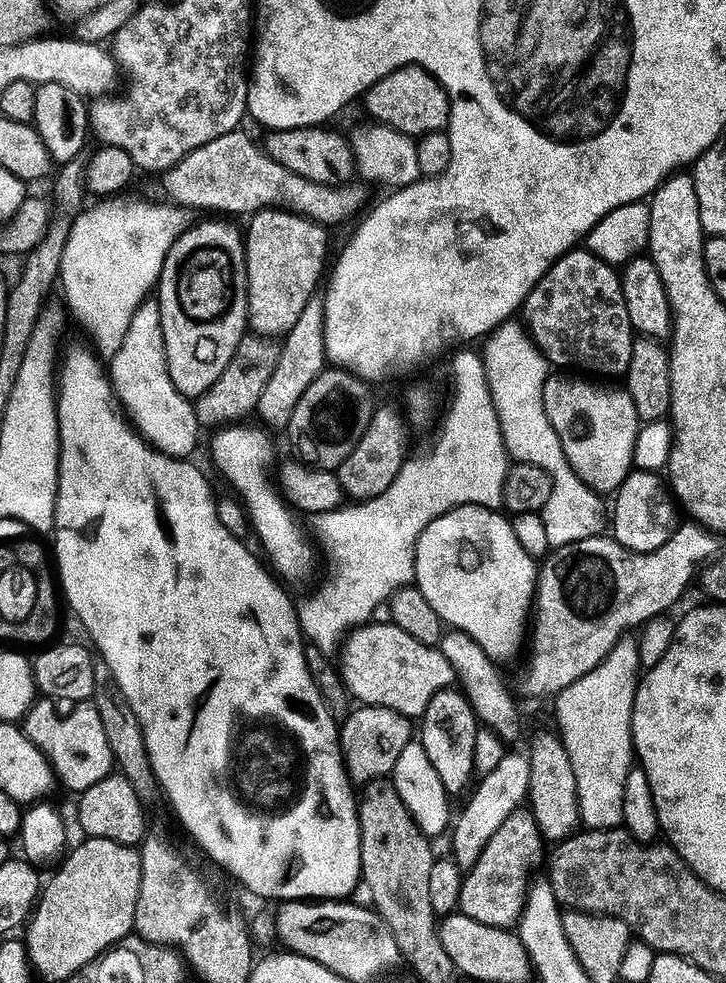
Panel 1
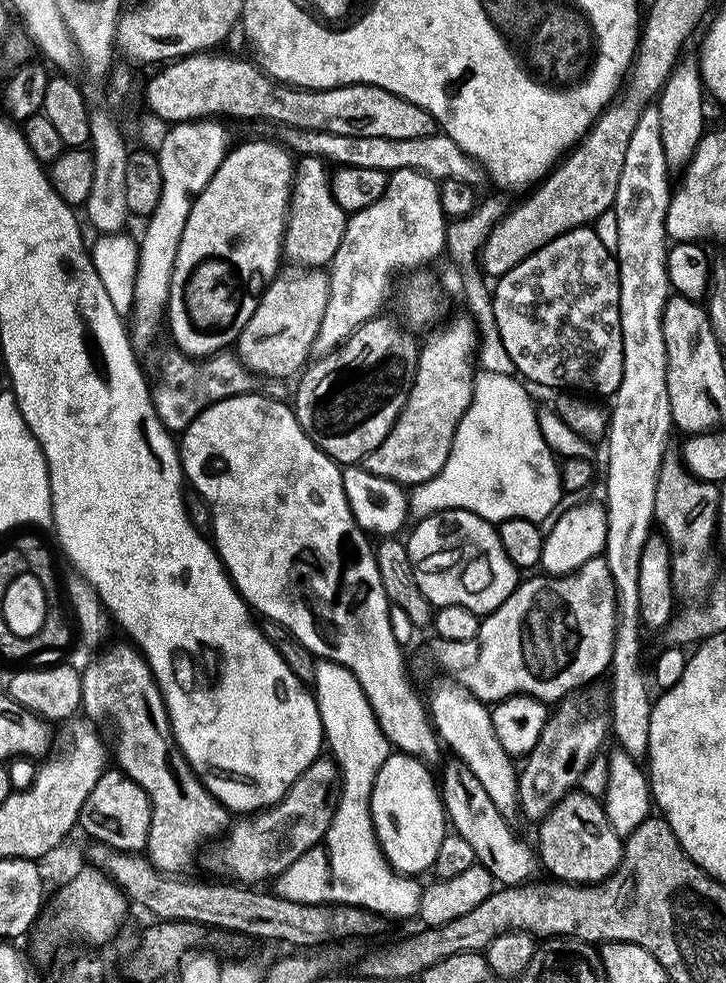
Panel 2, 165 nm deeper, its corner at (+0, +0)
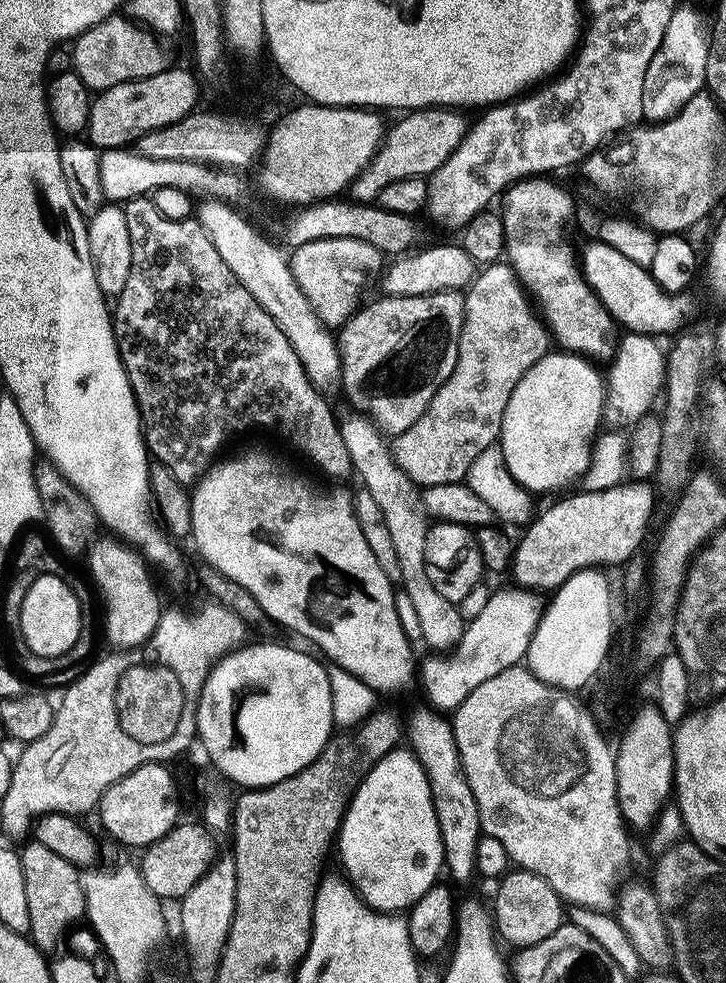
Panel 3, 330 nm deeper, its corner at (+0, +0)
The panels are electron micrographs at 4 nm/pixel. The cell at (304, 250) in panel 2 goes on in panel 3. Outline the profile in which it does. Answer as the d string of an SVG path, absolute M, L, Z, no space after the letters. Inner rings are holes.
M422 108L401 116L404 117L393 128L391 125L387 129L379 152L352 183L350 196L353 201L372 206L379 201L382 190L394 182L402 182L406 178L432 177L468 137L470 120L460 110Z

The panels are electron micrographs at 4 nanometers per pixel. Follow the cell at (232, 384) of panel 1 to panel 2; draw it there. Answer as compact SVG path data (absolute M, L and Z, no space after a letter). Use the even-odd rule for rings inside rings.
M298 270L290 276L277 277L265 289L260 297L258 310L246 326L236 343L236 355L246 366L251 374L258 378L284 380L293 376L297 377L309 363L308 358L313 355L313 344L321 330L322 321L326 316L329 306L329 280L328 275L322 270Z

